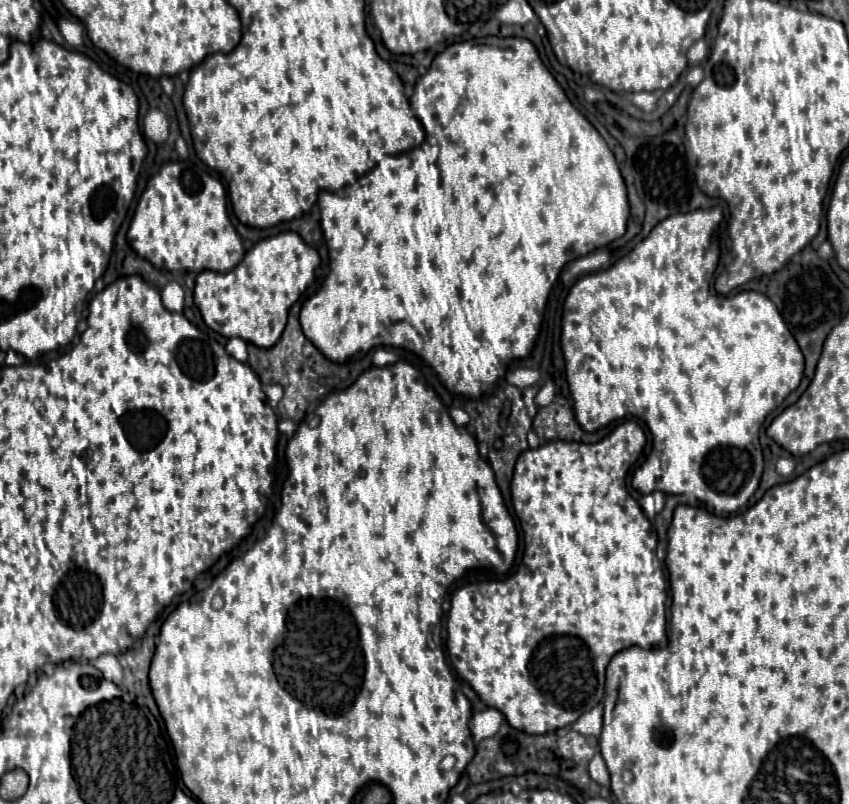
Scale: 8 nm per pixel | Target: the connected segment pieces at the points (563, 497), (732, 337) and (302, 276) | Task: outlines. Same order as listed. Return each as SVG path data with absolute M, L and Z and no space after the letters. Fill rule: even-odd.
M628 420L616 426L604 440L596 444L580 444L580 442L548 442L540 448L528 448L518 458L512 478L512 504L516 516L520 520L524 532L524 558L514 574L501 581L477 582L461 586L451 596L450 614L448 614L448 654L449 661L459 678L468 682L482 702L490 708L500 710L512 728L518 728L526 734L546 734L574 724L584 712L590 712L604 698L604 670L612 656L624 648L640 646L640 648L666 648L666 580L664 566L656 556L656 550L648 546L648 538L653 527L642 512L640 504L626 490L626 476L632 464L638 462L646 446L644 430Z
M722 208L694 210L688 214L668 216L628 256L624 256L622 260L618 260L616 264L612 264L606 270L580 278L572 286L572 290L568 292L566 302L564 302L562 352L564 352L564 360L566 360L568 386L570 386L570 392L574 398L574 414L576 414L578 424L586 432L596 432L598 428L604 428L614 420L630 418L630 416L640 418L648 426L648 430L654 438L654 448L652 448L650 456L646 458L646 462L634 472L634 478L632 478L634 489L642 494L649 494L654 490L660 490L664 494L692 494L710 512L720 514L720 516L732 516L732 514L738 514L748 504L748 500L752 498L752 494L756 492L756 488L760 484L764 462L762 462L762 450L760 450L760 442L758 442L758 430L760 430L762 422L766 420L766 416L772 410L776 410L790 392L794 392L798 388L802 374L804 374L804 356L802 356L794 336L790 334L788 326L784 324L778 308L774 306L774 302L768 296L752 294L752 292L720 296L720 294L712 292L710 282L712 282L712 276L714 276L718 260L720 260L720 240L718 240L716 232L718 232L722 218L724 218Z
M296 232L278 234L268 240L260 240L232 272L200 272L194 288L194 304L198 306L206 326L218 334L226 338L242 338L268 350L280 340L288 310L314 282L314 272L318 266L318 252L304 244Z

